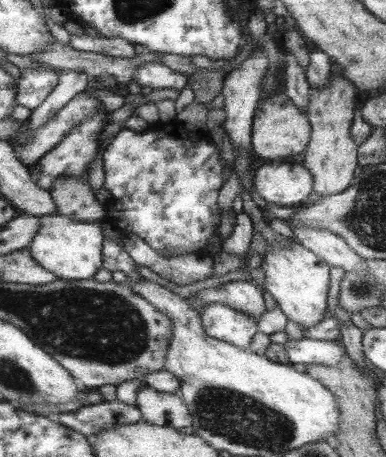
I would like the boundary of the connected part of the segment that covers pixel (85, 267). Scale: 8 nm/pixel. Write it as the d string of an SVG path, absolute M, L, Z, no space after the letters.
M48 214L40 217L40 230L29 245L32 259L47 272L54 274L57 279L65 280L89 280L102 269L100 258L103 249L100 242L104 240L102 228L94 226L97 222L76 220L74 217L62 216L62 214Z

